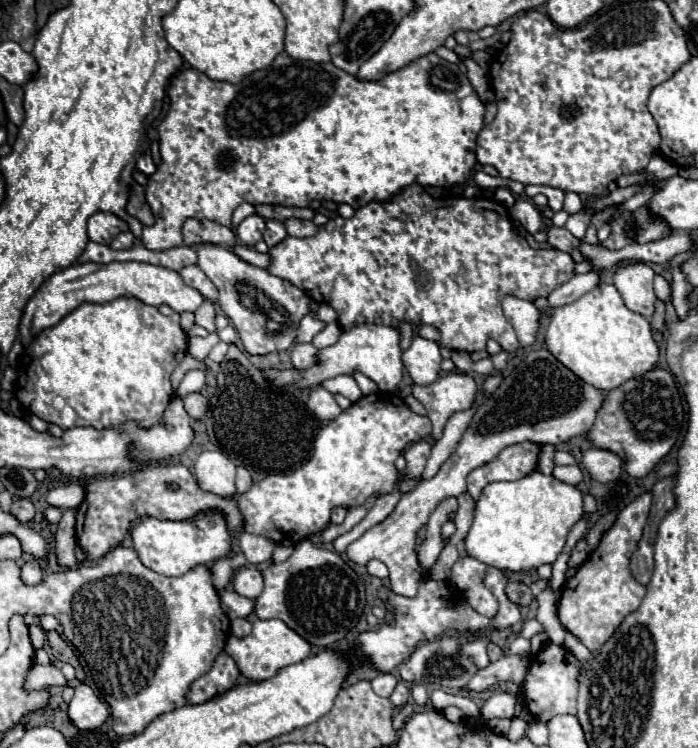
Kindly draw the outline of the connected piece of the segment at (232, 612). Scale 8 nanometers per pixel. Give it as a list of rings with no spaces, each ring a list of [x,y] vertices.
[[[229,588],[219,590],[219,600],[221,600],[221,606],[229,618],[247,618],[253,610],[253,600],[243,598]]]

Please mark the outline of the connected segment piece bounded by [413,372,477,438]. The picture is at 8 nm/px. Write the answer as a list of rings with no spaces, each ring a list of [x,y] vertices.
[[[457,372],[443,374],[443,378],[427,386],[413,386],[413,396],[425,406],[427,416],[433,422],[433,438],[441,436],[441,430],[451,414],[467,410],[475,402],[475,394],[475,380]]]

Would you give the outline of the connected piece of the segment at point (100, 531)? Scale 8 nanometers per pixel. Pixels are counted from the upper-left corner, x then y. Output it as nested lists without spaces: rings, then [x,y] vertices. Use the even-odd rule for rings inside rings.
[[[143,464],[139,470],[119,476],[97,478],[87,484],[87,494],[77,510],[77,544],[87,552],[89,560],[99,560],[111,548],[119,546],[131,528],[131,522],[143,514],[159,520],[189,520],[199,512],[217,510],[227,520],[231,536],[243,532],[243,516],[235,500],[203,494],[195,476],[183,464]]]

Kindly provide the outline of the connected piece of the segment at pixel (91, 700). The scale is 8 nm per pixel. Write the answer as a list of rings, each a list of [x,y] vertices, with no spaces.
[[[79,684],[75,686],[75,696],[69,702],[67,714],[79,730],[95,730],[108,719],[109,708],[87,684]]]

